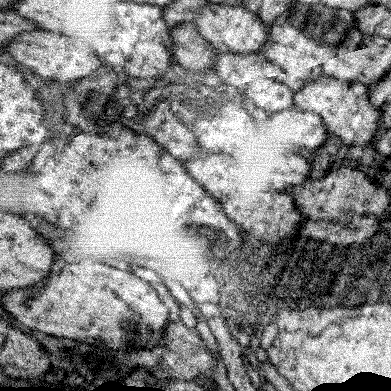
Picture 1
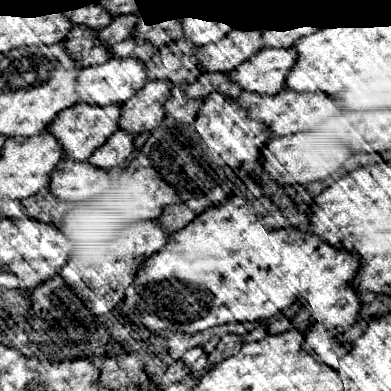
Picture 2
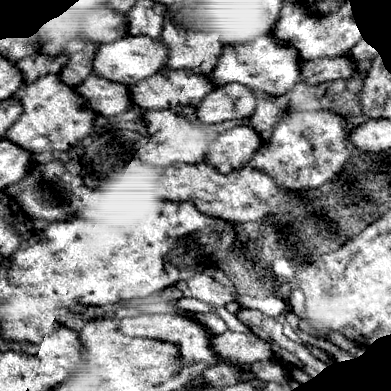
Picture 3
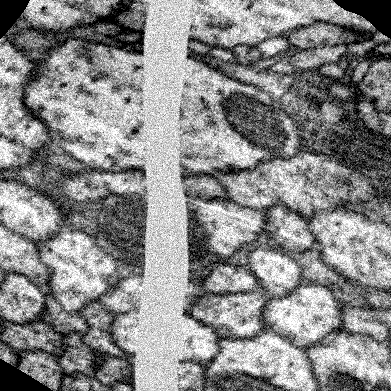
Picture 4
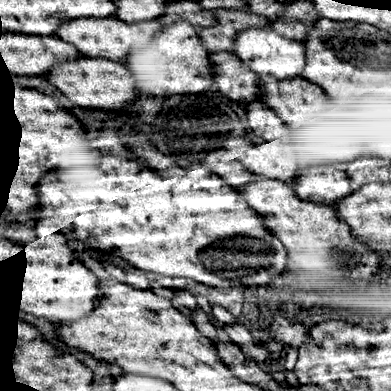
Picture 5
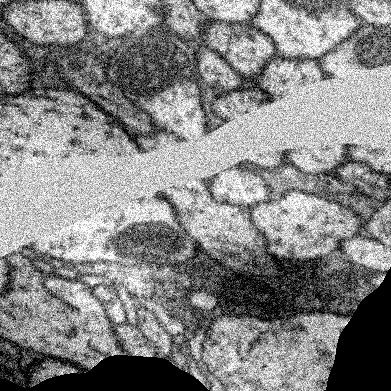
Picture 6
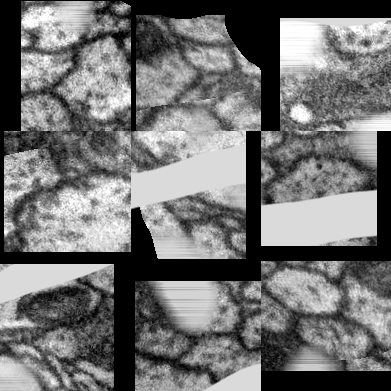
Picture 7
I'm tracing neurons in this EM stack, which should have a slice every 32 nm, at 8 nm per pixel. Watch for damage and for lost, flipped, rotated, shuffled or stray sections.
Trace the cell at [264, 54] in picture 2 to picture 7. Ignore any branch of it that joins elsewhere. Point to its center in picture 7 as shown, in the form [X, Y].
[56, 28]

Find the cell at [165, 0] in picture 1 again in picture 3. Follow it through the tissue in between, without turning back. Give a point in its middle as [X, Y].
[38, 65]

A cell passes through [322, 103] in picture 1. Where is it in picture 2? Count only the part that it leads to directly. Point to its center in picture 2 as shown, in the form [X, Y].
[23, 169]

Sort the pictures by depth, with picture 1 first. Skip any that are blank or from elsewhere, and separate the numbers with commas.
1, 3, 7, 6, 4, 5, 2

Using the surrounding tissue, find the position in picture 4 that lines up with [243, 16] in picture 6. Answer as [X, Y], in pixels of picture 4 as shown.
[205, 336]

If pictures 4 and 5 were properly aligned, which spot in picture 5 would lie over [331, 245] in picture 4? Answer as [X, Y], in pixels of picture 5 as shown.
[364, 198]

